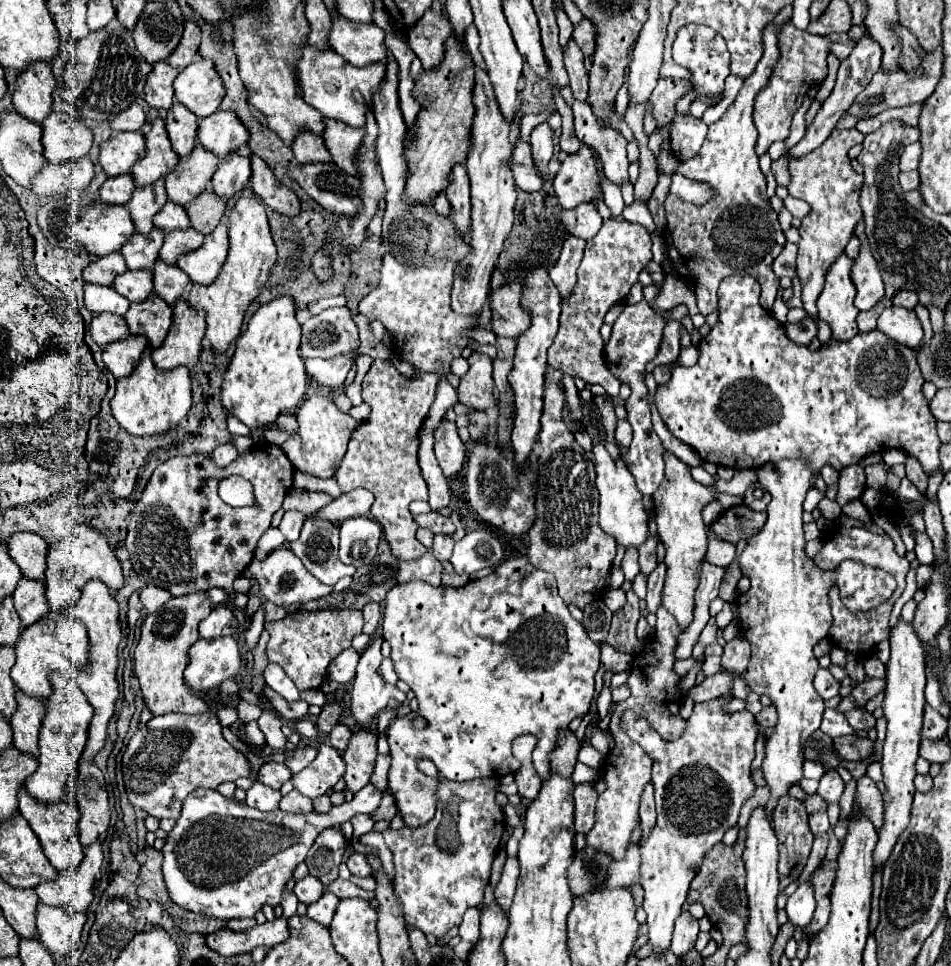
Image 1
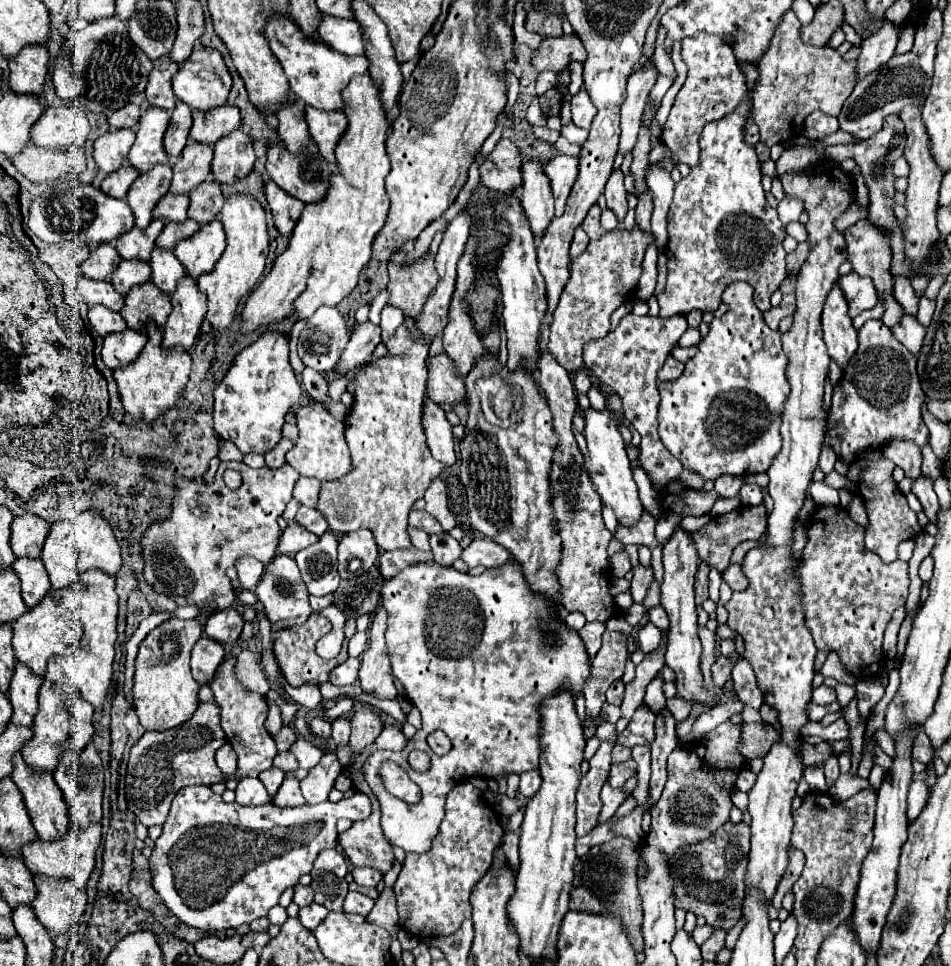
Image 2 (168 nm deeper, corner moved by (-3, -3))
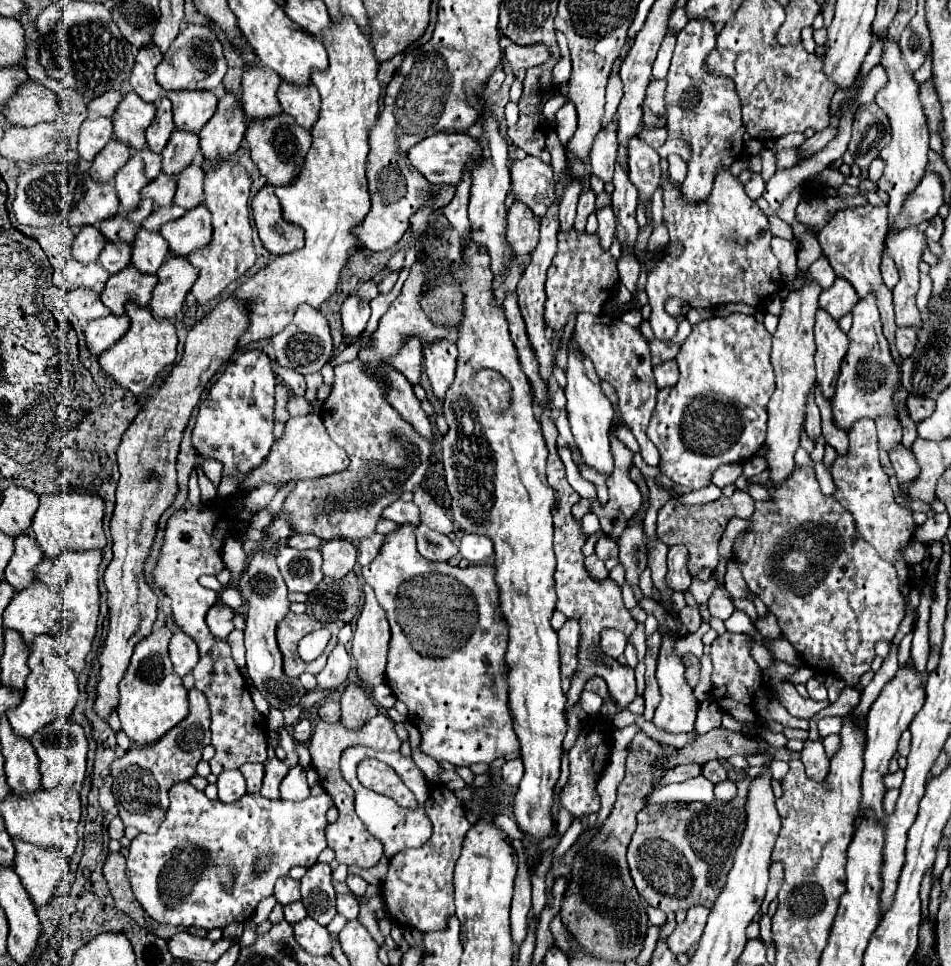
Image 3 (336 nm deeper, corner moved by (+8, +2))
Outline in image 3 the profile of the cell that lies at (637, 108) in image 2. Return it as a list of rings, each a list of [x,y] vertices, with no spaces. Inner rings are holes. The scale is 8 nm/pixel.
[[[611,120],[595,138],[593,148],[591,148],[591,168],[593,174],[599,176],[603,182],[609,182],[613,178],[613,166],[615,166],[615,156],[617,156],[617,122]]]

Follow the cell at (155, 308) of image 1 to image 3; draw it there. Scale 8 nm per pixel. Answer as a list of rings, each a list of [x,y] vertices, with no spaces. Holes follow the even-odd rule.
[[[127,266],[119,274],[115,274],[107,280],[101,300],[115,316],[119,316],[119,314],[125,314],[127,302],[147,306],[155,286],[157,286],[155,276],[143,274],[143,272],[135,270],[135,266]]]

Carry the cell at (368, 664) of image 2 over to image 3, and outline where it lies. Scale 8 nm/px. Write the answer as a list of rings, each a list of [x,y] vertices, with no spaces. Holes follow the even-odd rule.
[[[363,586],[363,594],[365,594],[365,604],[363,610],[359,614],[359,620],[355,624],[355,634],[351,640],[351,652],[355,658],[355,668],[357,668],[357,676],[361,682],[365,682],[367,686],[377,686],[385,682],[385,662],[387,662],[387,648],[389,648],[389,624],[385,618],[383,608],[377,604],[375,594],[371,590],[371,586]]]

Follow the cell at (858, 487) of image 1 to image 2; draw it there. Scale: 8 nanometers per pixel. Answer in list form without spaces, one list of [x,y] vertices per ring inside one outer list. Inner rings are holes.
[[[814,481],[808,487],[808,493],[812,495],[816,505],[838,505],[838,491],[828,487],[824,481]]]

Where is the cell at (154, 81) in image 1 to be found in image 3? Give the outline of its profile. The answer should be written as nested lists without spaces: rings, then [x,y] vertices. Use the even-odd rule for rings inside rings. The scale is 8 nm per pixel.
[[[147,44],[139,50],[135,58],[135,68],[131,72],[133,90],[145,100],[155,104],[163,96],[163,88],[155,80],[155,68],[161,62],[163,54],[155,44]]]

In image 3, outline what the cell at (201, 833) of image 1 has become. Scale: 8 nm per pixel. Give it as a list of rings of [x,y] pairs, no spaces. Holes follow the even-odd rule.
[[[179,782],[169,790],[169,802],[171,804],[159,830],[155,834],[139,834],[133,838],[127,856],[131,888],[147,914],[161,924],[201,926],[211,930],[225,928],[239,918],[245,922],[255,912],[257,904],[273,894],[277,878],[285,876],[291,866],[311,866],[311,862],[317,862],[317,856],[327,848],[323,834],[327,828],[325,812],[333,806],[329,794],[309,796],[301,802],[269,800],[261,794],[245,794],[235,804],[223,804],[219,800],[209,800],[189,782]],[[261,856],[269,858],[269,866],[263,872],[255,872],[255,860]]]

